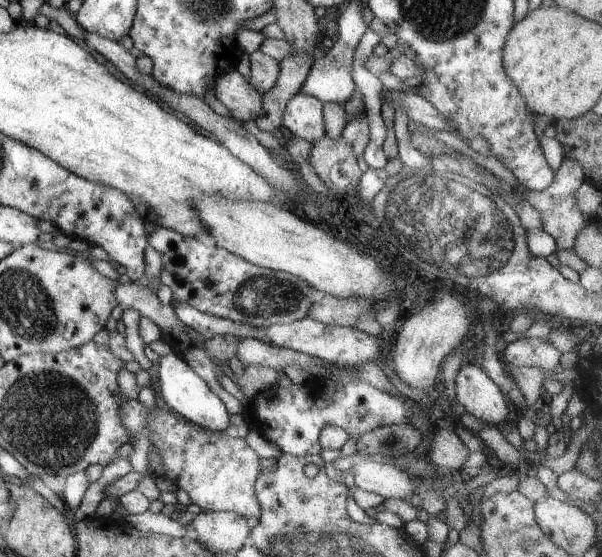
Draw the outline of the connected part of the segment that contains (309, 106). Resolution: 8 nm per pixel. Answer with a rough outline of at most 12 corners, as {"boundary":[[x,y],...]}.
{"boundary":[[299,90],[282,125],[312,145],[326,134],[323,104]]}

